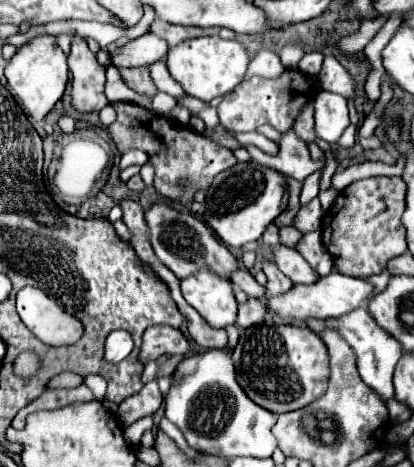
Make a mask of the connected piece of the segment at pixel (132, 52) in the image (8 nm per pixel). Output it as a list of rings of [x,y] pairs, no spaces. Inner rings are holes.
[[[146,33],[134,41],[128,41],[124,47],[110,51],[110,59],[114,67],[146,67],[168,53],[168,43],[152,33]]]

